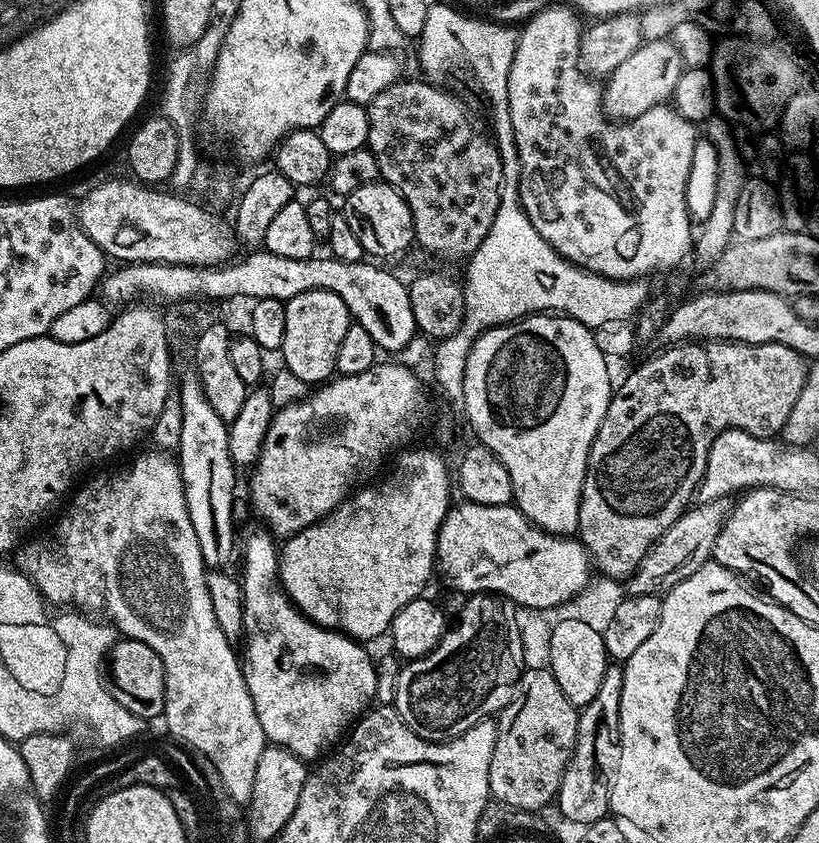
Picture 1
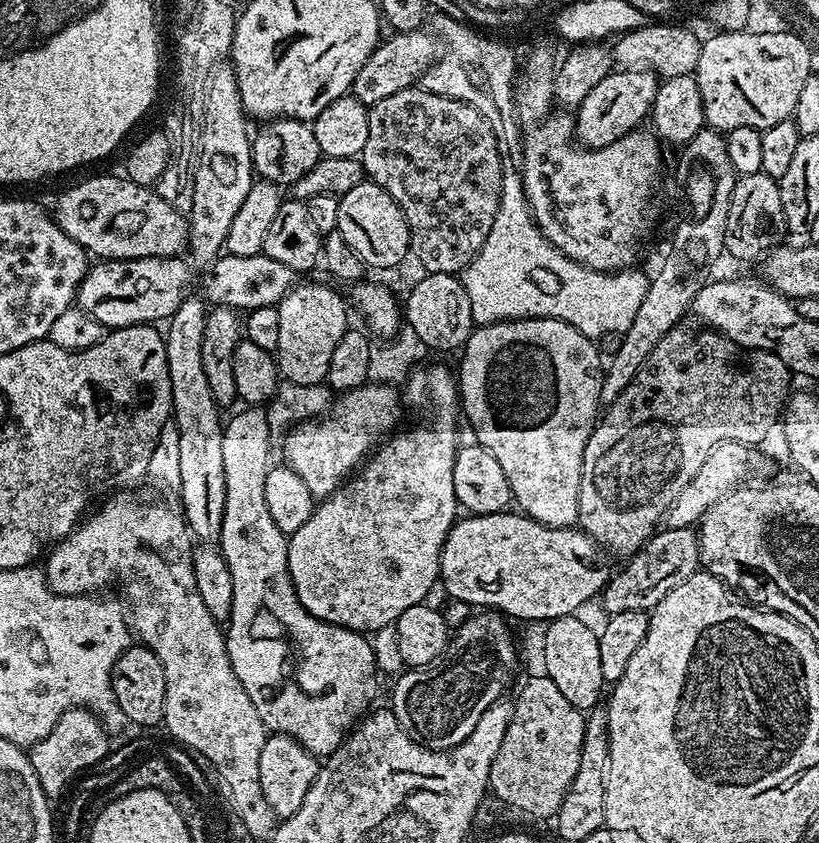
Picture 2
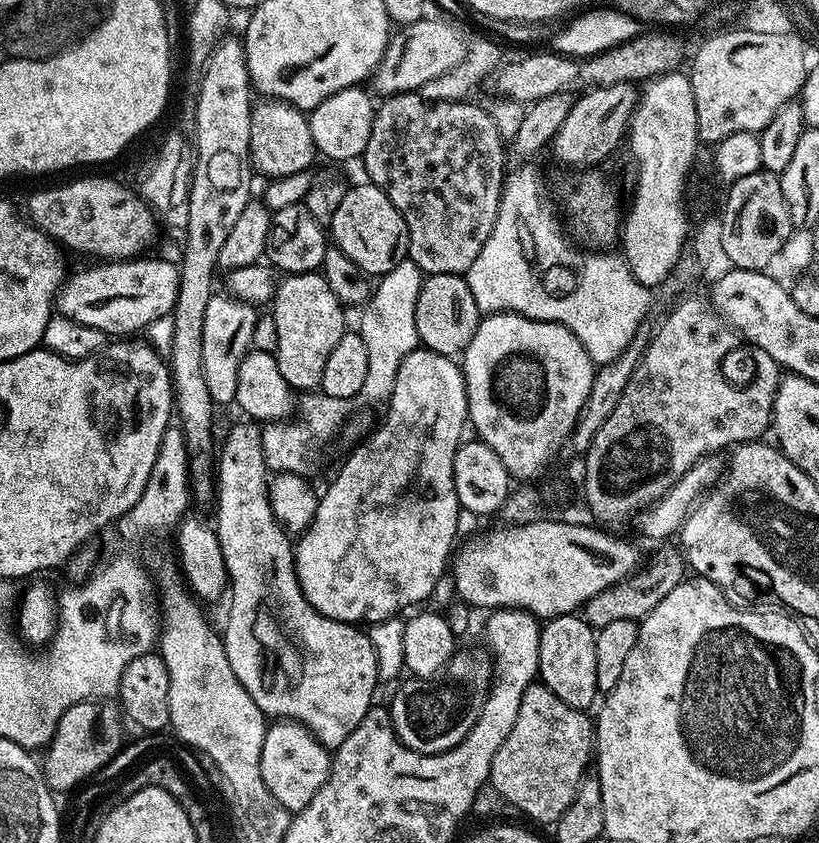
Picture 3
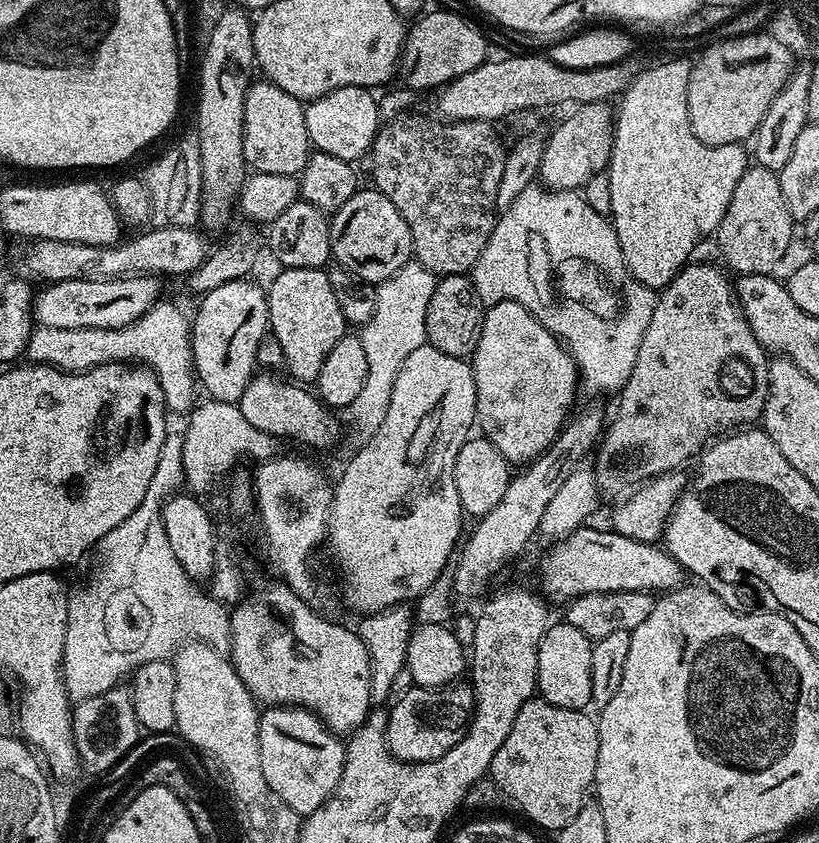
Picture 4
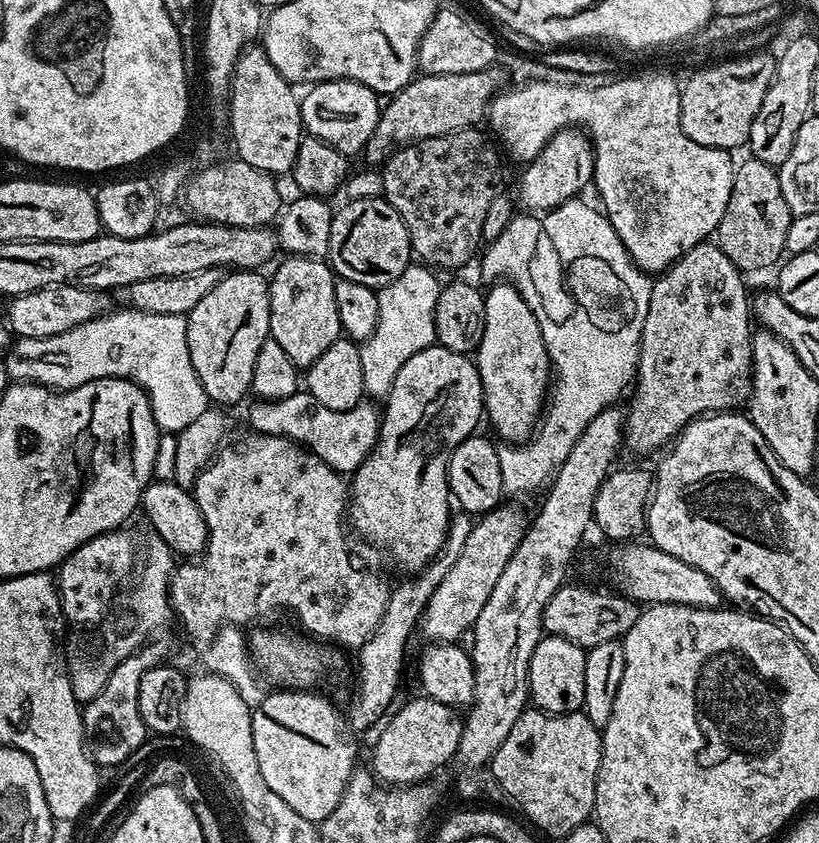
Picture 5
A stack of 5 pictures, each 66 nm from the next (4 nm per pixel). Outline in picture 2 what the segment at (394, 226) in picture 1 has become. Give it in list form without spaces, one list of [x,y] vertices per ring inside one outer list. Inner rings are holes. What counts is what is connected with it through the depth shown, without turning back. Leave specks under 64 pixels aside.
[[[365,182],[354,186],[339,197],[338,226],[346,247],[357,255],[364,265],[372,268],[392,268],[410,256],[410,230],[398,202],[382,190],[382,186]]]

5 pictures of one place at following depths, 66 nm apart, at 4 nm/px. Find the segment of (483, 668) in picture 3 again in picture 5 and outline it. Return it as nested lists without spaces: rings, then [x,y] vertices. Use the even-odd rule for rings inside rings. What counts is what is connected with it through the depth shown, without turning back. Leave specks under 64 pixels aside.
[[[423,694],[417,696],[417,700],[406,701],[387,717],[386,723],[379,729],[380,737],[372,748],[370,771],[377,781],[385,785],[407,786],[427,781],[460,751],[464,729],[461,713],[459,716],[456,713],[459,711],[453,705],[443,704]]]

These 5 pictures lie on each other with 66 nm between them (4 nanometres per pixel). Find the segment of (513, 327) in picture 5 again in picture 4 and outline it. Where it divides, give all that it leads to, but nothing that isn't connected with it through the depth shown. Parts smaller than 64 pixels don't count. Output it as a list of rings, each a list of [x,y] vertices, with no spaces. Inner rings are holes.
[[[503,300],[485,311],[482,334],[470,357],[470,363],[476,387],[476,424],[484,431],[481,432],[483,439],[498,446],[498,450],[512,466],[527,465],[543,455],[553,446],[561,429],[565,427],[573,411],[571,408],[576,400],[576,388],[578,392],[578,369],[568,349],[521,304]]]

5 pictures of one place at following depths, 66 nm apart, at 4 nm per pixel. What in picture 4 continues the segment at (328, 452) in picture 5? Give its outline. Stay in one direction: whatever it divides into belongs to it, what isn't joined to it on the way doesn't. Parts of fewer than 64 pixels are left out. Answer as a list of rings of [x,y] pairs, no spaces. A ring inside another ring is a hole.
[[[268,370],[261,371],[253,375],[246,390],[242,390],[239,408],[243,423],[253,433],[264,433],[284,442],[297,440],[298,443],[309,444],[312,448],[330,447],[339,438],[340,430],[342,431],[337,417],[309,389],[309,393],[304,389],[307,387],[287,379],[279,380],[276,376],[279,375]]]

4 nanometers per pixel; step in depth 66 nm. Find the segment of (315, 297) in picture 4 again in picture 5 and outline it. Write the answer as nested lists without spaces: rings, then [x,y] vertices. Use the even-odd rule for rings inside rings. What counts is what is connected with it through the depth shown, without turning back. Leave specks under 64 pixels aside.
[[[288,256],[270,276],[270,338],[286,350],[290,362],[294,362],[297,369],[308,369],[322,358],[322,354],[326,354],[326,350],[330,350],[330,346],[334,346],[336,340],[341,339],[342,329],[335,302],[336,282],[331,267],[315,256]]]

